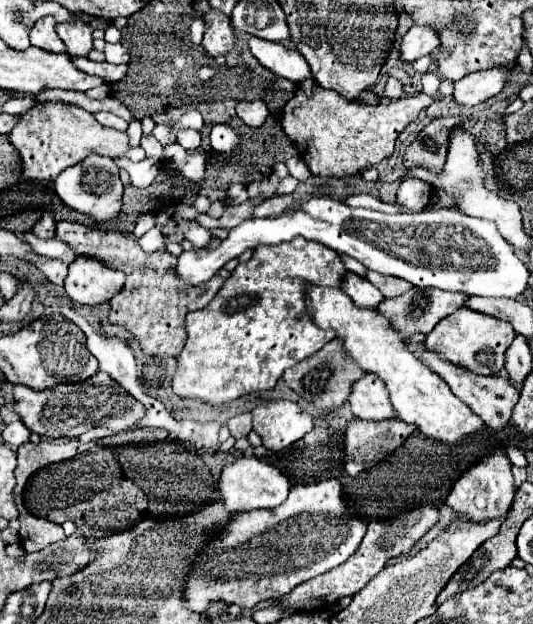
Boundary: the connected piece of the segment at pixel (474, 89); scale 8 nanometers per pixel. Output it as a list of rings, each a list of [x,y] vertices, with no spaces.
[[[493,68],[493,70],[467,74],[467,76],[463,76],[461,80],[455,82],[453,100],[459,106],[477,106],[477,104],[485,102],[487,98],[497,96],[505,88],[511,72],[513,70]]]

